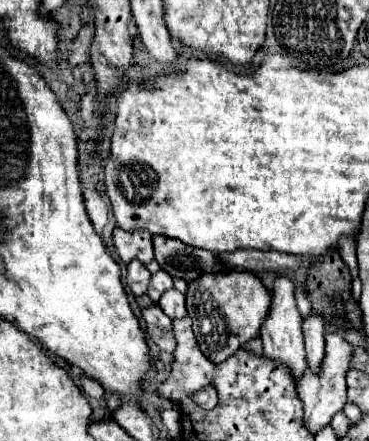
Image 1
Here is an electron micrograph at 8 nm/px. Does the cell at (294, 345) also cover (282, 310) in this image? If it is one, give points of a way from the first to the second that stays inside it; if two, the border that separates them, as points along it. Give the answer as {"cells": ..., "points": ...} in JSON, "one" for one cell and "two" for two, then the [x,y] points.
{"cells":"one","points":[[295,340]]}

